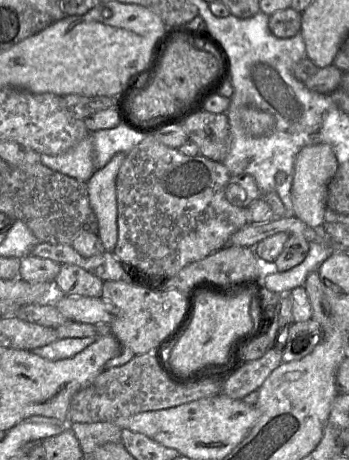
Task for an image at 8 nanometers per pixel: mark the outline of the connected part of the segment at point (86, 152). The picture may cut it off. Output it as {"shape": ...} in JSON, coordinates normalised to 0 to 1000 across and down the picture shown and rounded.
{"shape":[[[261,289],[223,313],[166,337],[115,339],[117,357],[183,380],[249,396],[272,374]]]}

